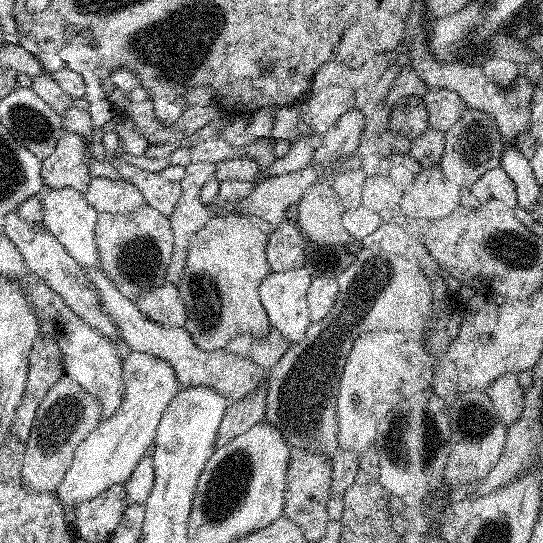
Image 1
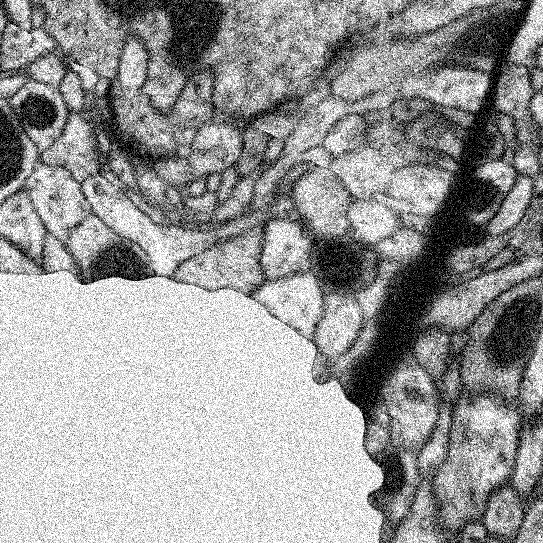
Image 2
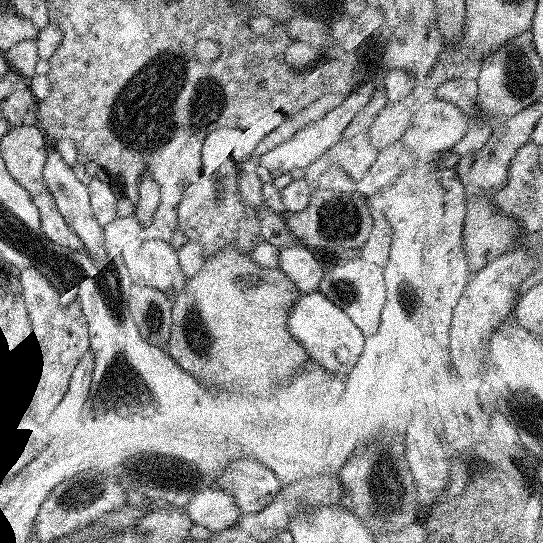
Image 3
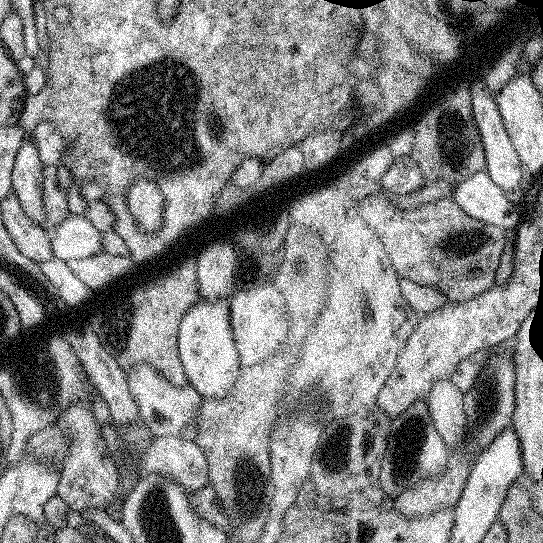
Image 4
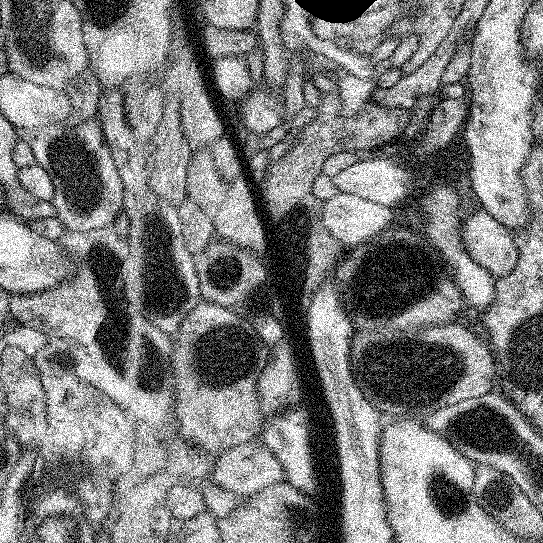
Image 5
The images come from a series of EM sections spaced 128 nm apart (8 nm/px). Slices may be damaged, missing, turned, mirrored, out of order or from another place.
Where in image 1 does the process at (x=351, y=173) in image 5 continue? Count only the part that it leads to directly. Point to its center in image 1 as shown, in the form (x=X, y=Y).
(x=110, y=196)

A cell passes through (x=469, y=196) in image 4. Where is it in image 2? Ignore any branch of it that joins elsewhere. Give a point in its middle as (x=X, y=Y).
(x=485, y=188)

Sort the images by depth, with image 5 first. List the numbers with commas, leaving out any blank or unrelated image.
5, 3, 4, 1, 2

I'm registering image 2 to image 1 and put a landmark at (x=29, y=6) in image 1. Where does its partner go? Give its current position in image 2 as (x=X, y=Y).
(x=53, y=6)

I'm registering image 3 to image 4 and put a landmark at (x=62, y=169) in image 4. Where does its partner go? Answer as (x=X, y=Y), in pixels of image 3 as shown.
(x=88, y=152)

